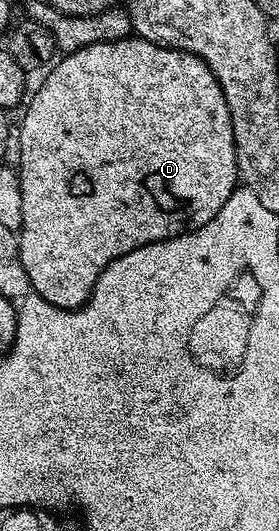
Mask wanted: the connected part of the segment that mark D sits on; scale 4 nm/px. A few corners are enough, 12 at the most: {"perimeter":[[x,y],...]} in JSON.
{"perimeter":[[64,53],[21,120],[30,289],[211,222],[239,177],[195,54]]}

